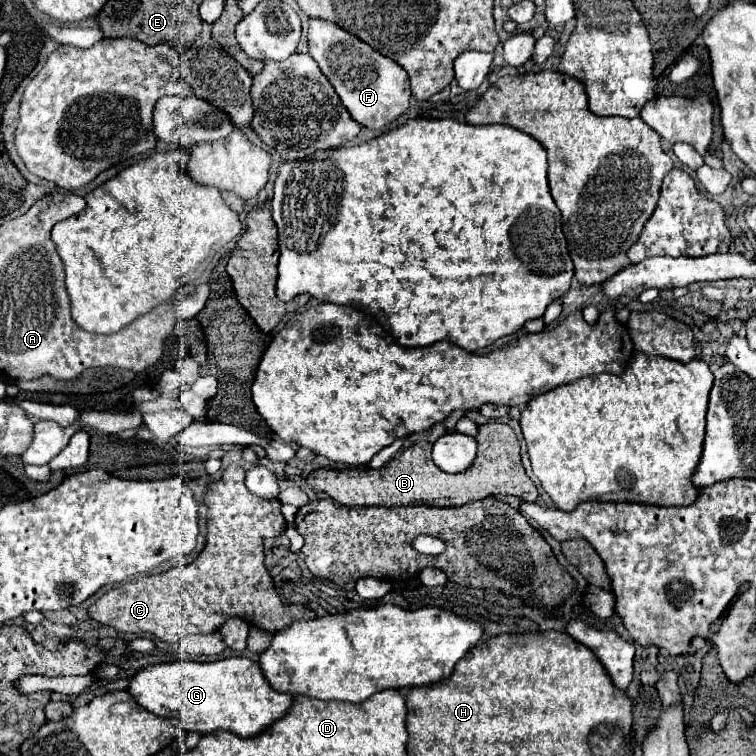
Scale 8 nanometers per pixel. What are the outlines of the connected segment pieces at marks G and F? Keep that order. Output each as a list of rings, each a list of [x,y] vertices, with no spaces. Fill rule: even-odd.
[[[228,657],[214,663],[172,661],[150,665],[132,677],[128,691],[138,705],[154,715],[178,719],[181,729],[202,735],[226,729],[238,737],[254,737],[282,719],[292,707],[292,695],[274,691],[262,667],[248,657]]]
[[[312,19],[308,31],[310,55],[336,89],[342,105],[352,119],[368,129],[382,129],[398,119],[410,103],[410,87],[406,71],[392,59],[376,53],[348,31],[334,27],[330,21]]]

